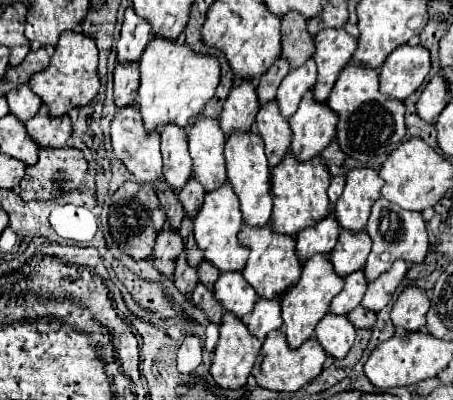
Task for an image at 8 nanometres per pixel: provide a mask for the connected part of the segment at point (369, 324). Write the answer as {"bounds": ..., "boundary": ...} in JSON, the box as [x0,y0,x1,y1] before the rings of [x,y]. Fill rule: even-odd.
{"bounds":[347,306,377,328],"boundary":[[[357,306],[355,310],[351,310],[351,312],[347,314],[347,318],[349,318],[349,322],[351,322],[355,328],[373,328],[373,324],[375,324],[375,320],[377,320],[377,314],[365,310],[363,306]]]}

